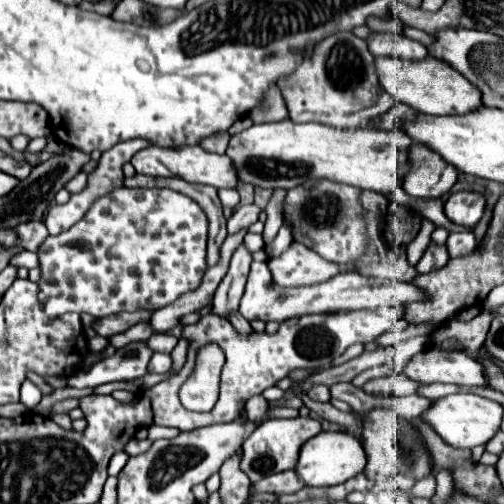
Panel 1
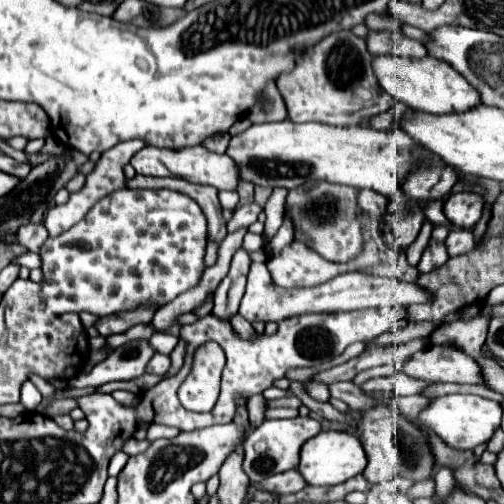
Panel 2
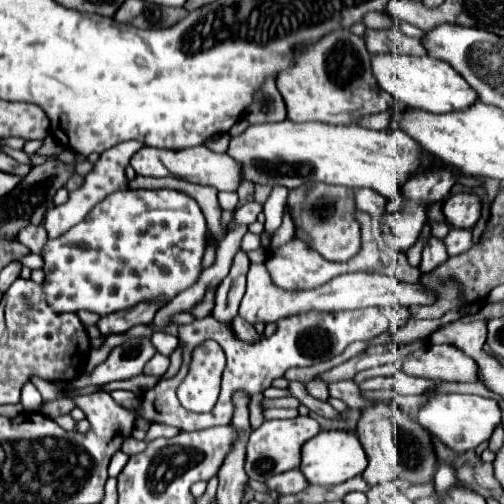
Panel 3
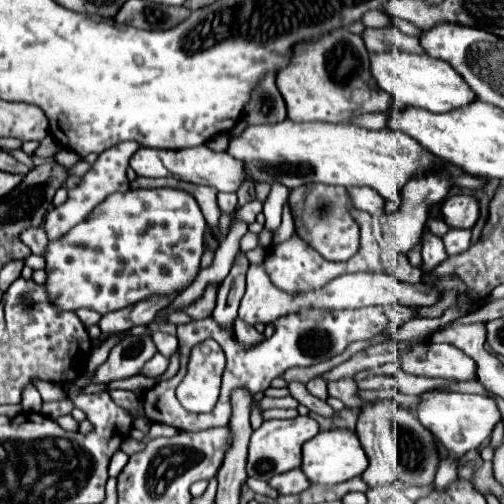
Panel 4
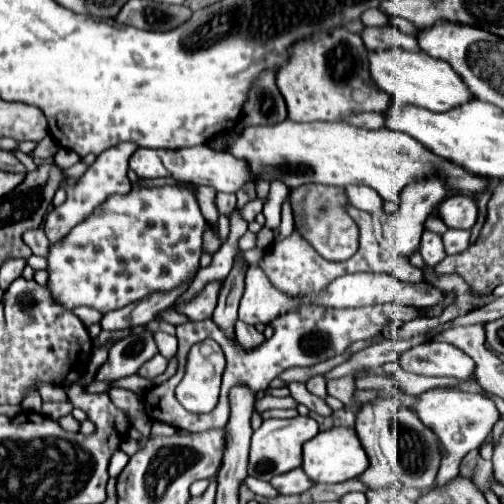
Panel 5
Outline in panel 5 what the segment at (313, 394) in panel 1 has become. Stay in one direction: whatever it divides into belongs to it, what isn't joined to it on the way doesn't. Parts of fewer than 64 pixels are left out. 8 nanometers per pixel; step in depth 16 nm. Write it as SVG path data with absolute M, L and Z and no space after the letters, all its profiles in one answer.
M322 374L312 376L312 378L306 382L306 386L308 386L308 390L310 390L312 394L316 394L316 396L320 396L320 398L326 396L326 380L324 380Z

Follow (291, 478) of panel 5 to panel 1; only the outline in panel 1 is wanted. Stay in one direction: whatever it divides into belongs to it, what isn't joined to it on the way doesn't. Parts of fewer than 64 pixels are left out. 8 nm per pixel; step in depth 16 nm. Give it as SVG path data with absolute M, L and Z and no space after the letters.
M294 470L266 476L264 480L254 484L256 492L270 492L270 494L278 494L278 496L280 494L294 494L294 492L298 492L302 488L304 488L304 484L300 482L300 478L298 478L298 474Z

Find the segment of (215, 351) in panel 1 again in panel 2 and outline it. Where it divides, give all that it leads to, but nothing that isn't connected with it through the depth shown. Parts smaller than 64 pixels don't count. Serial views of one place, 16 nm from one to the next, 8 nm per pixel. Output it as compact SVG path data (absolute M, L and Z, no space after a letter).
M206 342L194 352L192 370L178 388L178 398L186 410L210 412L220 390L224 352L216 342Z

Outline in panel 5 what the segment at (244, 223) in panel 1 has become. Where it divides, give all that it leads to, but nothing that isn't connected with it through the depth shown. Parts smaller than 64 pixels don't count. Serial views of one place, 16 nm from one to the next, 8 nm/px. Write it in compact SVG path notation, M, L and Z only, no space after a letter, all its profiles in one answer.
M254 198L254 200L250 200L246 206L242 206L242 216L244 216L244 220L252 222L254 216L256 216L258 212L262 212L264 204L266 204L266 198Z

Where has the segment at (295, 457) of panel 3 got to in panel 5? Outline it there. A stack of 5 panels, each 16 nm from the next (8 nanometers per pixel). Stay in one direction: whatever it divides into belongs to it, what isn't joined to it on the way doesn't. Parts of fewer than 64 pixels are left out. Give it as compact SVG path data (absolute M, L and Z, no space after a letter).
M296 416L288 420L268 418L262 426L252 434L252 448L250 448L250 464L248 474L262 480L272 480L278 474L290 472L300 466L300 448L306 440L318 434L318 424L310 416Z

